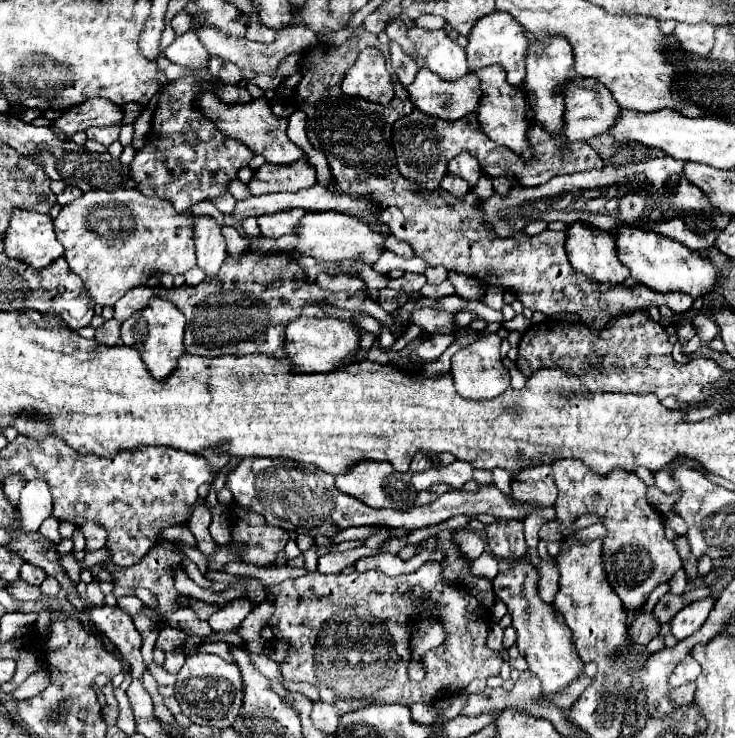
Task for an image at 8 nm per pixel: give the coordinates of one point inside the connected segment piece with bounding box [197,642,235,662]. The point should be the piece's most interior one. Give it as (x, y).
(222, 649)

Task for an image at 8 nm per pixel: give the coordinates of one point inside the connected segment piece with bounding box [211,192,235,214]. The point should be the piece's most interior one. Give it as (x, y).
(226, 201)

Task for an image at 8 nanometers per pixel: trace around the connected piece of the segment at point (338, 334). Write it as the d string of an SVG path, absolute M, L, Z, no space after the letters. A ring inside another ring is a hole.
M297 318L285 328L285 350L295 372L327 372L343 364L347 356L357 352L359 334L353 330L353 322L337 318Z

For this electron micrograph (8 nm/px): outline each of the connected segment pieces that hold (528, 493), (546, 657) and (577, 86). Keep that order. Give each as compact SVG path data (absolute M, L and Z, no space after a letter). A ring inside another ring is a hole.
M547 464L516 474L511 482L511 490L515 500L529 500L529 504L537 504L537 506L553 506L557 500L555 478L551 466ZM531 478L533 482L530 482Z
M511 566L507 572L499 572L493 578L493 590L495 590L497 598L507 604L507 610L513 618L513 628L517 630L519 654L527 660L529 670L539 676L539 680L543 684L543 694L553 694L553 692L563 690L573 678L577 678L577 674L583 670L583 662L573 648L571 632L569 632L567 624L563 624L563 620L559 620L559 612L555 612L553 604L547 604L541 600L537 586L539 586L539 570L535 566Z
M571 78L565 86L563 86L563 94L565 94L565 112L563 112L563 120L565 120L565 138L569 142L585 142L593 136L605 134L613 124L615 118L619 118L619 104L615 104L611 92L607 92L607 88L603 88L603 84L599 84L597 80L587 80L587 78Z

